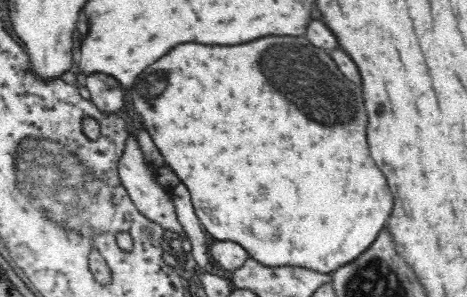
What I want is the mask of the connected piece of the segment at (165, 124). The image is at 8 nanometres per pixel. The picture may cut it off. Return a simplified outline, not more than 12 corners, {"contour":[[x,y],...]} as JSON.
{"contour":[[304,35],[130,89],[216,240],[332,274],[394,205]]}

